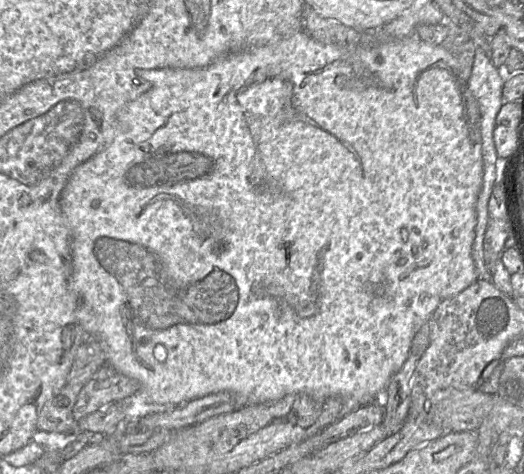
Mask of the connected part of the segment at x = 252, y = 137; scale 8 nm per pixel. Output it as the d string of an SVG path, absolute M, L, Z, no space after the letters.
M302 30L302 31L300 31L300 32L297 32L297 33L295 33L295 34L292 34L292 35L290 35L290 36L287 36L287 37L284 37L284 38L281 38L281 39L278 39L278 40L275 40L275 41L273 41L273 42L270 42L270 43L267 43L267 44L264 44L264 45L256 45L256 46L251 46L251 47L247 47L247 48L246 48L246 49L243 49L243 50L241 50L241 51L238 51L238 52L234 52L234 53L229 53L229 54L226 54L226 55L223 55L223 56L221 56L221 57L219 57L219 58L217 58L217 59L216 59L216 60L214 60L214 61L213 61L213 62L211 62L211 63L210 63L210 64L208 64L208 65L206 65L206 66L204 66L204 67L200 67L200 68L193 68L193 69L174 69L174 68L154 68L154 69L150 69L150 70L146 70L146 72L145 72L145 73L146 73L146 74L144 74L144 78L145 78L145 79L146 79L146 80L147 80L147 81L148 81L148 82L149 82L149 83L150 83L150 84L151 84L151 87L150 87L150 88L149 88L149 90L148 90L148 91L146 91L146 92L145 92L145 93L143 93L143 94L142 94L142 95L140 95L140 96L139 96L139 97L138 97L138 98L137 98L137 99L135 99L135 100L133 100L133 101L131 101L131 102L129 102L129 103L127 103L127 104L126 104L126 105L125 105L125 106L123 106L123 107L122 107L122 108L121 108L121 109L120 109L120 110L119 110L119 112L118 112L118 116L117 116L117 119L118 119L118 125L119 125L119 132L118 132L118 134L117 134L117 135L116 135L116 137L115 137L115 138L114 138L114 140L113 140L113 141L112 141L112 142L111 142L111 143L110 143L110 144L109 144L109 145L108 145L108 146L106 146L106 147L105 147L105 148L104 148L104 149L102 149L102 150L101 150L101 151L99 151L99 152L98 152L98 153L96 153L96 154L95 154L95 155L94 155L94 156L92 156L92 157L91 157L91 158L90 158L90 159L88 159L88 160L87 160L87 161L85 161L85 162L83 162L83 163L82 163L82 164L80 164L80 165L79 165L79 166L77 166L77 167L76 167L76 168L75 168L75 169L74 169L74 171L73 171L73 172L72 172L72 174L71 174L71 176L70 176L70 178L69 178L69 180L68 180L68 182L67 182L67 184L66 184L66 185L65 185L65 187L64 187L64 189L63 189L63 191L62 191L62 193L61 193L61 196L60 196L60 207L61 207L61 211L62 211L62 214L63 214L63 216L64 216L64 218L65 218L65 221L66 221L66 223L67 223L67 225L68 225L68 227L69 227L69 229L70 229L70 234L71 234L71 255L72 255L72 264L71 264L71 275L70 275L70 287L71 287L71 290L72 290L72 292L73 292L73 293L74 293L74 295L75 295L75 300L76 300L76 304L77 304L77 311L76 311L76 317L77 317L77 320L78 320L78 322L79 322L79 324L80 324L80 325L81 325L81 326L82 326L82 328L83 328L83 329L84 329L84 330L85 330L85 332L87 332L87 333L88 333L88 334L89 334L89 335L91 335L91 336L92 336L92 337L94 337L94 338L95 338L95 339L96 339L96 340L98 340L98 341L99 341L99 343L100 343L100 344L101 344L101 346L102 346L102 348L103 348L103 350L104 350L104 352L105 352L105 354L106 354L106 361L105 361L105 363L104 363L104 364L107 364L107 365L109 365L109 366L111 366L111 367L113 367L113 368L114 368L114 369L115 369L115 370L116 370L116 371L118 371L118 372L119 372L119 373L121 373L121 374L123 374L123 375L125 375L125 376L127 376L127 377L129 377L129 378L132 378L132 379L135 379L135 380L137 380L137 381L138 381L138 382L139 382L139 383L140 383L140 386L141 386L141 387L140 387L140 389L139 389L139 390L138 390L138 391L137 391L137 392L141 392L141 393L142 393L142 394L143 394L143 395L144 395L144 396L145 396L145 397L146 397L146 398L147 398L147 399L149 399L149 400L150 400L150 401L152 401L152 402L153 402L153 403L156 403L156 404L161 404L161 405L170 405L170 406L179 406L179 405L183 405L183 404L185 404L185 403L187 403L187 402L189 402L189 401L191 401L191 400L193 400L193 399L197 399L197 398L200 398L200 397L203 397L203 396L206 396L206 395L209 395L209 394L213 394L213 393L218 393L218 392L227 392L227 393L229 393L229 394L230 394L230 395L231 395L231 396L232 396L232 399L233 399L233 401L234 401L234 404L235 404L235 406L236 406L236 408L243 408L243 407L246 407L246 406L251 406L251 405L258 405L258 404L268 404L268 403L274 403L274 402L277 402L277 401L279 401L279 400L281 400L281 399L283 399L283 398L284 398L284 397L286 397L286 396L288 396L288 395L291 395L291 394L305 394L305 395L308 395L308 396L309 396L309 397L311 397L311 398L312 398L312 399L314 399L314 400L319 400L319 401L320 401L320 400L325 400L325 399L329 399L329 398L333 398L333 397L338 397L338 398L341 398L341 399L343 399L343 400L345 400L345 401L346 401L346 402L348 402L348 403L349 403L349 405L350 405L350 406L354 406L354 407L355 407L355 408L358 408L358 407L362 407L362 406L365 406L365 405L368 405L368 404L371 404L371 403L373 403L373 402L375 402L375 401L376 401L376 399L378 399L378 398L380 398L380 399L383 399L383 394L384 394L384 392L385 392L385 390L386 390L386 388L387 388L387 385L388 385L388 383L389 383L389 381L390 381L390 379L391 379L391 378L392 378L392 377L393 377L393 375L395 375L395 374L396 374L396 373L397 373L397 372L398 372L398 371L399 371L399 370L400 370L400 369L401 369L401 368L402 368L402 366L403 366L403 364L404 364L404 363L405 363L405 361L406 361L406 359L407 359L407 357L408 357L408 355L409 355L409 351L410 351L410 347L411 347L411 343L412 343L412 339L413 339L413 337L414 337L414 335L415 335L415 334L416 334L416 332L417 332L417 331L418 331L418 330L419 330L419 329L420 329L420 328L421 328L421 327L422 327L422 326L423 326L423 325L424 325L424 324L425 324L425 323L427 323L427 322L429 322L429 321L430 321L430 319L431 319L431 317L432 317L432 315L433 315L433 313L434 313L434 312L435 312L435 310L436 310L436 309L437 309L437 307L438 307L438 306L439 306L439 304L440 304L440 303L441 303L441 302L442 302L442 301L443 301L443 300L445 300L445 299L447 299L447 298L449 298L449 297L452 297L452 296L454 296L454 295L457 295L457 294L458 294L458 293L460 293L460 292L461 292L461 291L463 291L463 290L464 290L464 289L466 289L466 288L467 288L467 287L469 287L469 286L470 286L470 285L471 285L471 284L473 284L473 283L474 283L474 282L476 282L476 281L477 281L477 280L478 280L478 276L477 276L477 273L476 273L476 270L475 270L475 265L474 265L474 261L473 261L473 259L472 259L472 255L471 255L471 252L472 252L472 245L473 245L473 241L474 241L474 237L475 237L475 226L476 226L476 209L475 209L475 207L476 207L476 201L477 201L477 197L478 197L478 194L479 194L479 192L480 192L480 189L481 189L481 186L482 186L482 175L483 175L483 161L482 161L482 139L481 139L481 132L480 132L480 118L481 118L481 116L480 116L480 110L479 110L479 106L478 106L478 103L477 103L477 101L476 101L476 99L475 99L475 98L474 98L474 97L473 97L473 95L472 95L472 94L471 94L471 92L470 92L470 91L469 91L469 89L468 89L468 87L467 87L467 84L462 84L462 83L461 83L461 82L460 82L460 81L459 81L459 80L458 80L458 78L457 78L457 77L456 77L456 75L455 75L455 74L454 74L454 59L453 59L453 57L452 57L452 56L451 56L451 54L450 54L450 53L449 53L449 52L448 52L448 51L447 51L447 50L445 50L445 49L444 49L444 47L443 47L443 46L442 46L442 45L433 45L433 44L429 44L429 43L426 43L426 42L424 42L424 41L422 41L422 40L421 40L421 39L420 39L420 38L419 38L419 37L418 37L418 36L417 36L417 34L416 34L416 33L415 33L415 32L414 32L414 33L413 33L413 34L411 34L411 35L409 35L409 36L407 36L407 37L404 37L404 38L392 38L392 39L385 39L385 40L382 40L382 41L381 41L381 42L377 42L377 43L361 43L361 44L359 44L359 45L356 45L356 46L338 46L338 45L330 45L330 44L323 44L323 43L321 43L321 42L319 42L319 41L317 41L317 40L316 40L316 39L314 39L314 38L312 38L312 37L310 37L310 36L309 36L309 35L307 35L307 34L306 34L306 33L305 33L305 31L304 31L304 30Z

